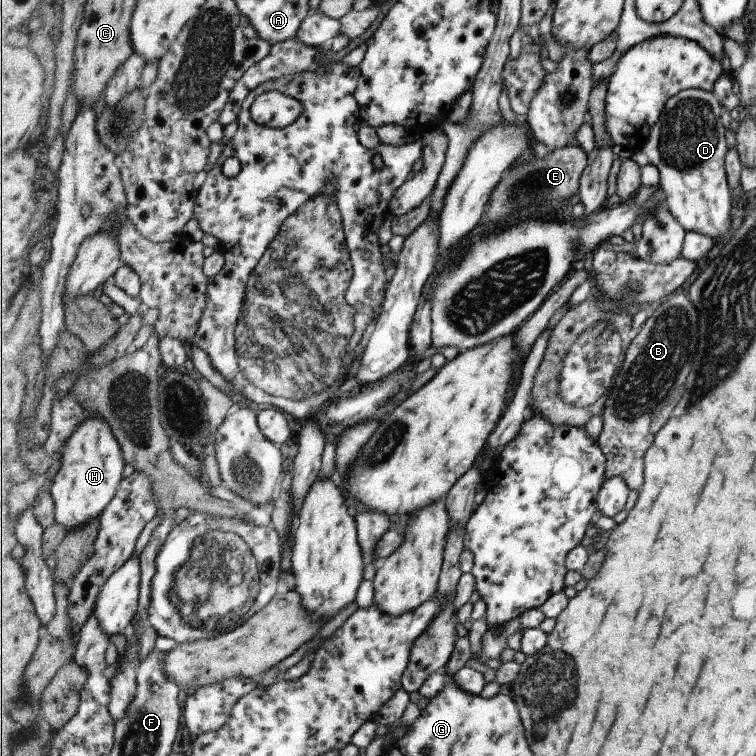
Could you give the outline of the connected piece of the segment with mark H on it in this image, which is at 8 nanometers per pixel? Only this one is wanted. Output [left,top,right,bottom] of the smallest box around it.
[50,413,126,532]

